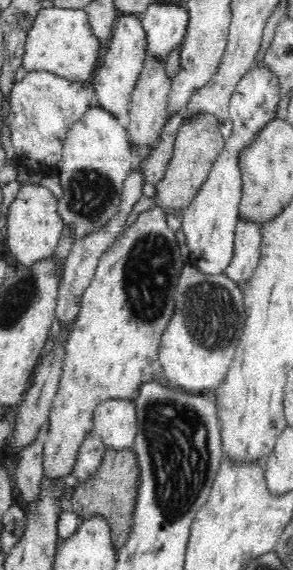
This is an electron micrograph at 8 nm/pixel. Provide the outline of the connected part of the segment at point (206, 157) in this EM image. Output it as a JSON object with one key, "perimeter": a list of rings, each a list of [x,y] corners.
{"perimeter":[[[202,113],[197,119],[185,121],[184,124],[182,122],[176,134],[174,152],[168,162],[166,175],[155,185],[156,195],[152,197],[155,199],[154,207],[158,206],[168,214],[190,206],[196,194],[206,183],[210,170],[225,145],[225,139],[220,133],[220,123],[216,116],[208,113]]]}

